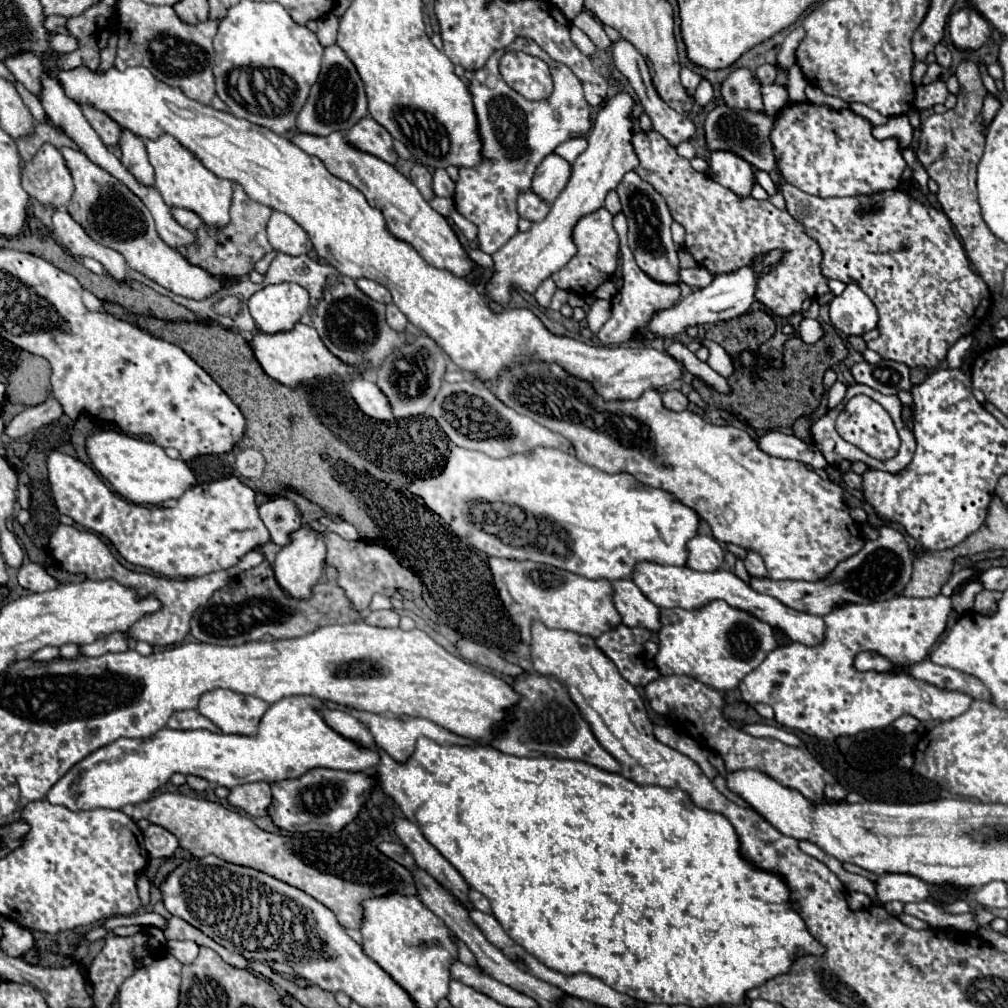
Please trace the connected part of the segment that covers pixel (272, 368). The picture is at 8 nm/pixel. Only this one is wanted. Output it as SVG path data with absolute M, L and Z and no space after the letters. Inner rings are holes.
M296 323L294 329L288 333L264 335L258 331L250 345L254 349L258 363L266 371L266 375L270 375L274 381L292 389L298 389L298 385L316 385L318 381L324 381L328 375L336 375L340 381L350 381L350 379L362 377L362 373L366 373L370 367L368 361L364 361L362 365L346 365L344 361L338 361L338 357L334 357L326 349L326 345L322 345L318 331L304 323Z

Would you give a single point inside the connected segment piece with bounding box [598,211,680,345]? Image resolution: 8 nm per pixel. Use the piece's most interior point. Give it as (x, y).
(633, 305)

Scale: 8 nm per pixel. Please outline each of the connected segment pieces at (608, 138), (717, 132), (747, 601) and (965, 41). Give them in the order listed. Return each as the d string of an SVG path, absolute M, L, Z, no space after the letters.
M618 93L616 97L608 99L608 103L600 109L594 121L594 129L588 133L588 147L578 159L572 163L572 175L568 185L562 189L558 199L552 203L550 213L544 221L532 223L530 231L516 233L494 257L494 277L488 279L486 291L488 297L496 303L510 301L510 287L522 287L528 293L534 293L538 285L548 279L552 273L562 269L570 257L576 253L576 245L572 241L572 227L576 221L588 213L594 213L604 205L606 193L616 189L622 181L626 171L632 171L638 165L638 157L632 149L632 97L628 93Z
M724 107L724 115L718 113L718 125L708 125L708 139L706 145L710 151L732 151L734 155L742 157L748 161L754 169L766 171L770 179L774 181L776 189L782 183L782 173L778 173L778 161L774 161L774 147L770 145L770 129L774 129L774 121L778 121L778 113L766 115L764 111L750 111L750 109L740 109L740 115L736 109Z
M638 563L632 579L638 589L656 605L656 607L682 607L682 609L702 609L710 601L722 599L734 609L742 609L760 621L766 621L768 625L784 631L790 641L816 647L824 641L826 637L826 625L822 617L810 615L810 613L800 613L794 611L786 605L782 605L778 599L770 595L756 593L752 587L748 587L742 579L738 579L730 571L710 571L710 573L700 573L690 567L676 567L676 565L656 565L656 563Z
M964 7L948 21L950 39L956 49L980 49L990 37L988 21L972 7Z

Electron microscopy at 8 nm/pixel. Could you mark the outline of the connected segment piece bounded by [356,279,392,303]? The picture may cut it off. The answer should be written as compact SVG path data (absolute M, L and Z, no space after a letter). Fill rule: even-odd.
M358 279L356 285L358 285L358 289L360 289L362 293L366 293L366 295L368 295L370 299L374 299L374 301L382 301L382 303L390 303L390 301L392 301L390 291L388 291L386 287L382 287L380 283L376 283L376 281Z

